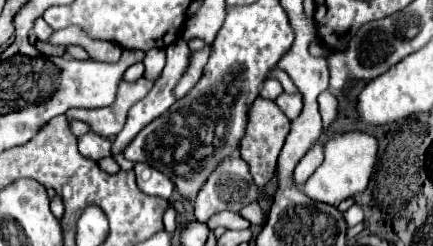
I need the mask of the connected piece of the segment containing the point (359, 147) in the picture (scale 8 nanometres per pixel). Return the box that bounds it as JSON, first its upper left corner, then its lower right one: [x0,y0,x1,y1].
[302,89,378,205]

